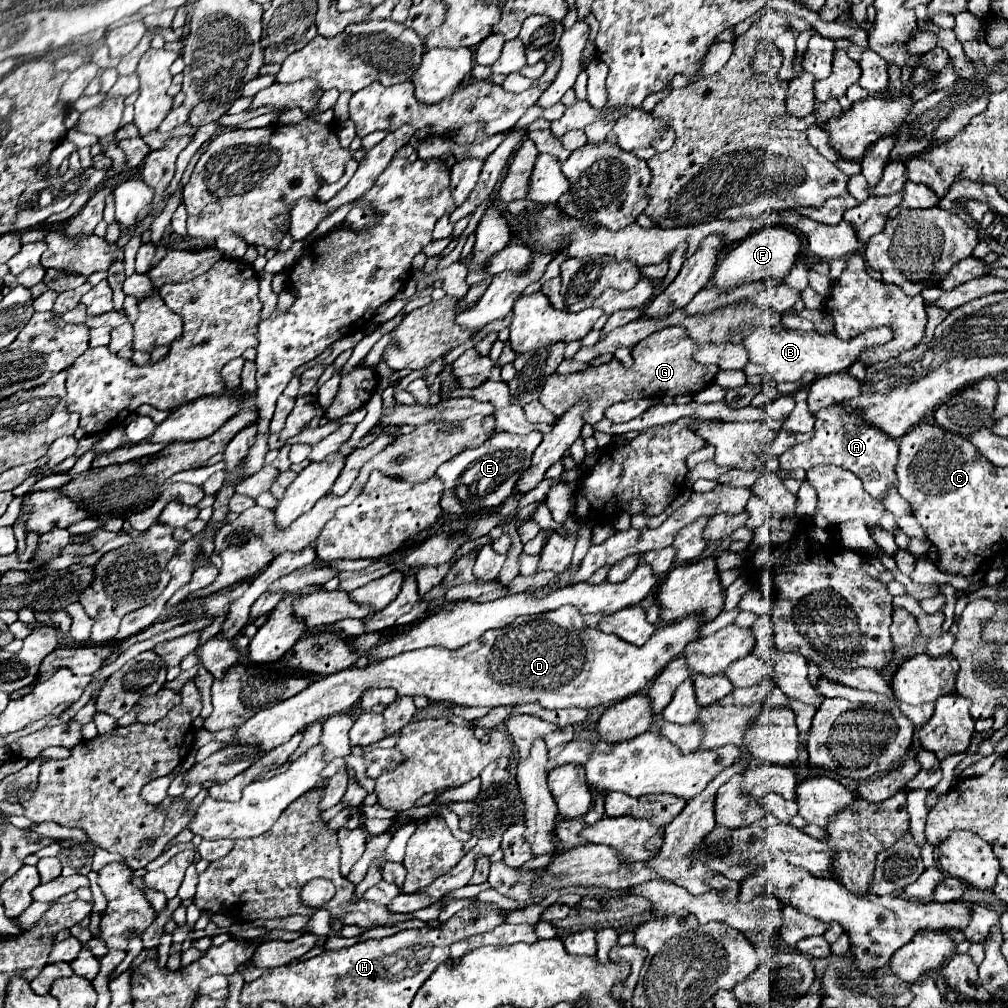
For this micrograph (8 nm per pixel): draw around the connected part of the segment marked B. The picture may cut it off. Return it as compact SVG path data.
M887 326L865 330L851 340L841 340L835 334L823 336L819 332L797 332L797 330L757 330L745 338L745 348L749 352L751 362L759 362L765 366L766 375L776 383L797 382L805 372L817 372L821 376L835 374L847 370L865 350L873 346L881 346L893 338L893 330Z

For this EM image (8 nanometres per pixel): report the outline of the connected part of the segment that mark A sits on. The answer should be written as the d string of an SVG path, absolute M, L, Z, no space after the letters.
M841 404L827 406L815 414L815 436L809 442L797 444L789 448L785 454L779 456L779 464L783 470L793 470L792 478L795 480L806 479L806 471L819 464L835 464L849 472L853 472L861 482L863 488L881 500L885 510L893 516L911 514L911 506L901 498L897 492L897 478L895 478L895 464L897 464L897 442L879 430L865 426L855 414L847 414Z

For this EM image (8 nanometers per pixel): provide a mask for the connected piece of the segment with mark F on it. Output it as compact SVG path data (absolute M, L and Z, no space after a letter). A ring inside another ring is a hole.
M767 226L761 228L757 234L751 234L749 238L737 242L737 248L731 248L725 258L717 264L717 270L713 274L713 282L717 288L735 288L745 282L765 280L765 278L779 278L783 280L785 274L793 268L797 256L801 250L799 236L783 226Z

